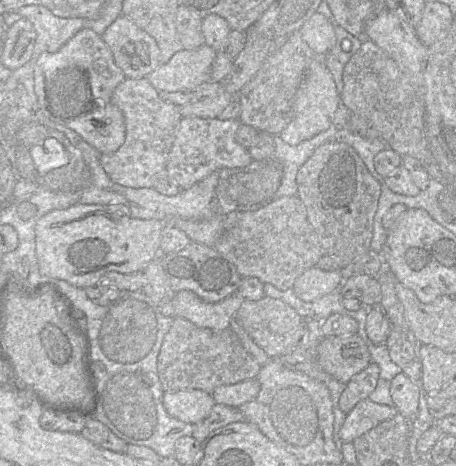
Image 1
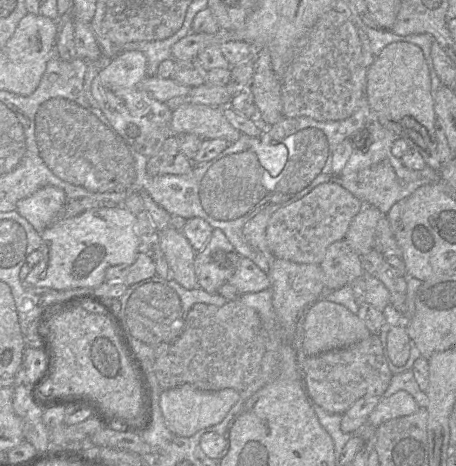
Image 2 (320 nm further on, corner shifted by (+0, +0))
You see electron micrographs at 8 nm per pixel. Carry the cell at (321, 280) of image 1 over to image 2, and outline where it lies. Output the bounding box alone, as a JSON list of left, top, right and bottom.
[344,205,382,256]

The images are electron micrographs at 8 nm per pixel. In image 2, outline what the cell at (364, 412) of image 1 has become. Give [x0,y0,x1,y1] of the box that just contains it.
[366,390,419,429]

